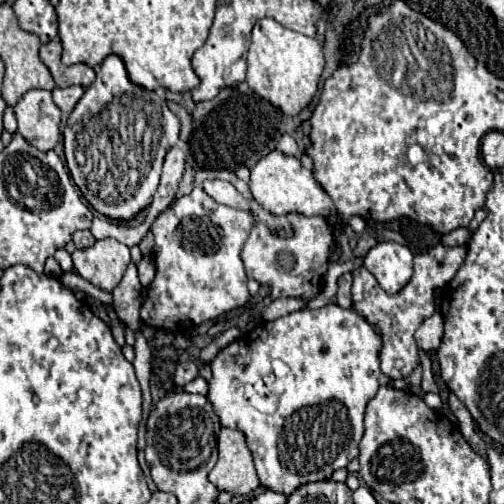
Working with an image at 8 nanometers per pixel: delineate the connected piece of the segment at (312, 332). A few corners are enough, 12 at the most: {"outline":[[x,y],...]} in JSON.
{"outline":[[336,303],[264,321],[210,363],[208,399],[260,485],[358,457],[388,383]]}

